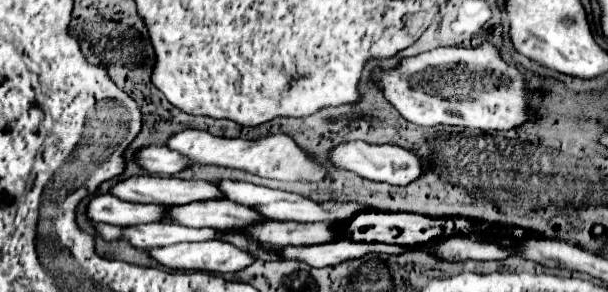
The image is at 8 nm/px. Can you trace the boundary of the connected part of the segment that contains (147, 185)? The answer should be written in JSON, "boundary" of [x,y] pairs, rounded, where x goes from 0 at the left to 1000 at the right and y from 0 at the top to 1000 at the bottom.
{"boundary":[[[215,603],[192,623],[179,664],[219,699],[311,699],[321,685],[360,685],[367,664],[337,616],[298,616],[288,603]]]}

